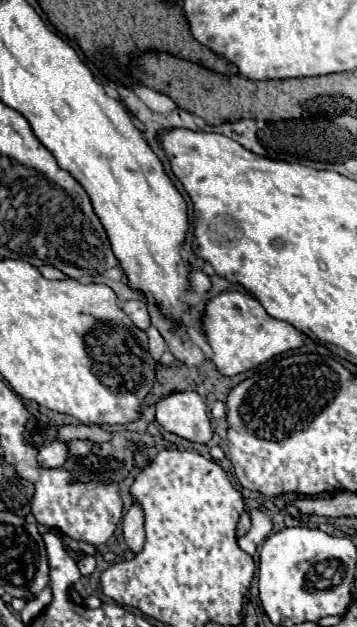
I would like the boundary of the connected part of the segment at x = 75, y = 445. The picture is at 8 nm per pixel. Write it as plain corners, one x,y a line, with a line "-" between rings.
73,440
73,442
69,442
69,444
71,444
71,458
73,458
73,456
87,454
87,452
91,452
93,446
95,446
95,442
91,442
91,440

